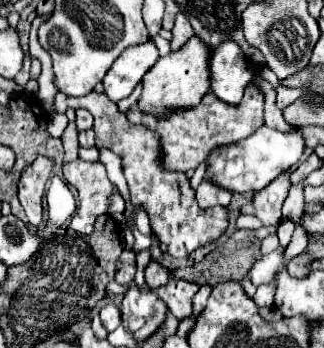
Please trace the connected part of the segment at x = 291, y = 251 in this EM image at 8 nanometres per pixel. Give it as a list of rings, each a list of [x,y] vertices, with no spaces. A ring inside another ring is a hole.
[[[298,225],[298,227],[295,228],[291,241],[284,252],[283,260],[285,266],[288,265],[289,261],[304,251],[307,243],[308,232],[304,229],[304,227],[302,227],[302,225]]]

